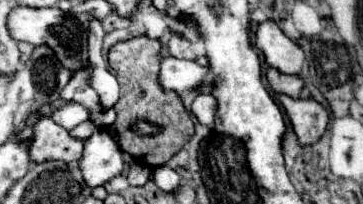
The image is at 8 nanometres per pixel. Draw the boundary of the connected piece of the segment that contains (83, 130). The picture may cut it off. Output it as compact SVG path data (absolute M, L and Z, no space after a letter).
M83 121L81 125L73 127L69 133L71 133L75 139L81 139L81 141L85 141L85 139L89 139L89 135L93 133L93 129L95 129L95 125L93 125L91 121Z

